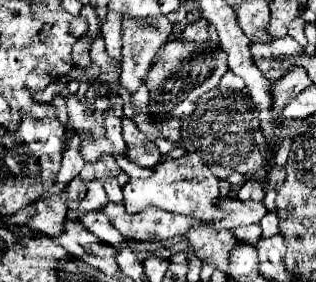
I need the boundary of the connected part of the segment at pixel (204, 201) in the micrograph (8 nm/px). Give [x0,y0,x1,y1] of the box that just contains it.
[123,152,223,220]

